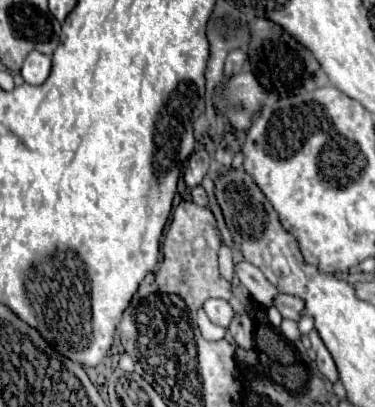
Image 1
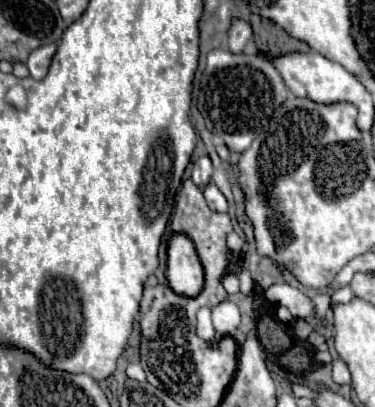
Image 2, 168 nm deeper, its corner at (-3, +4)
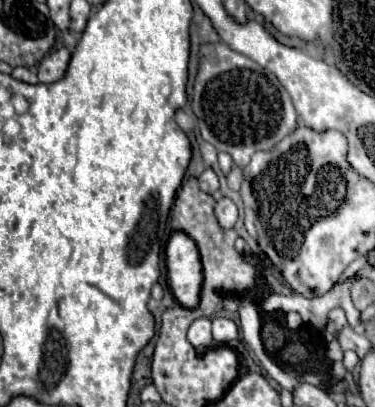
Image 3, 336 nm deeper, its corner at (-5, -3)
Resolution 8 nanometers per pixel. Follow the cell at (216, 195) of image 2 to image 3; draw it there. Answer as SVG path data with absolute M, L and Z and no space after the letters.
M221 198L215 204L215 216L223 228L233 228L237 222L237 206L229 198Z

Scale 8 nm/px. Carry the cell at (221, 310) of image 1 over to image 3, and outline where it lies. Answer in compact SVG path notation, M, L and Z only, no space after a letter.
M217 316L217 318L213 318L213 338L219 344L227 344L227 342L239 338L239 328L231 318Z

